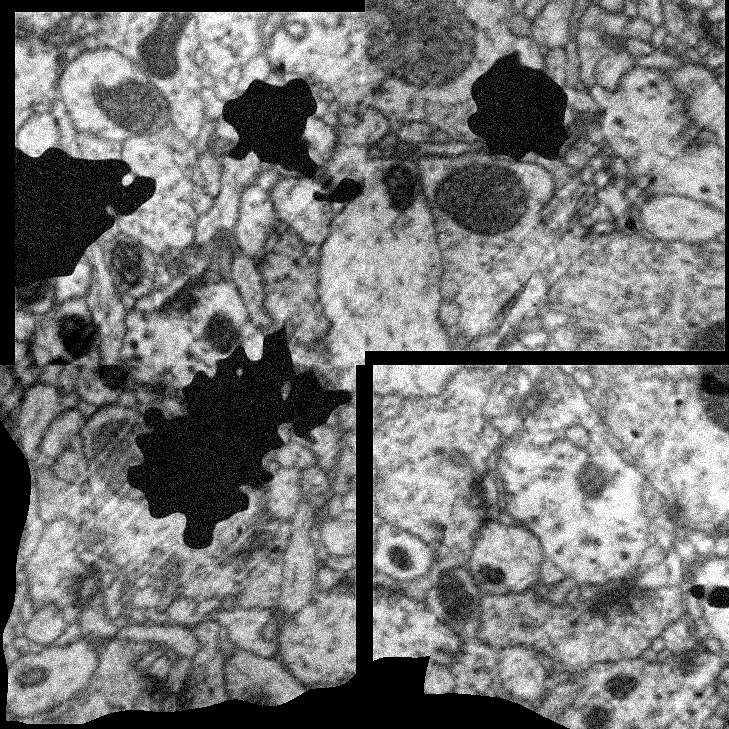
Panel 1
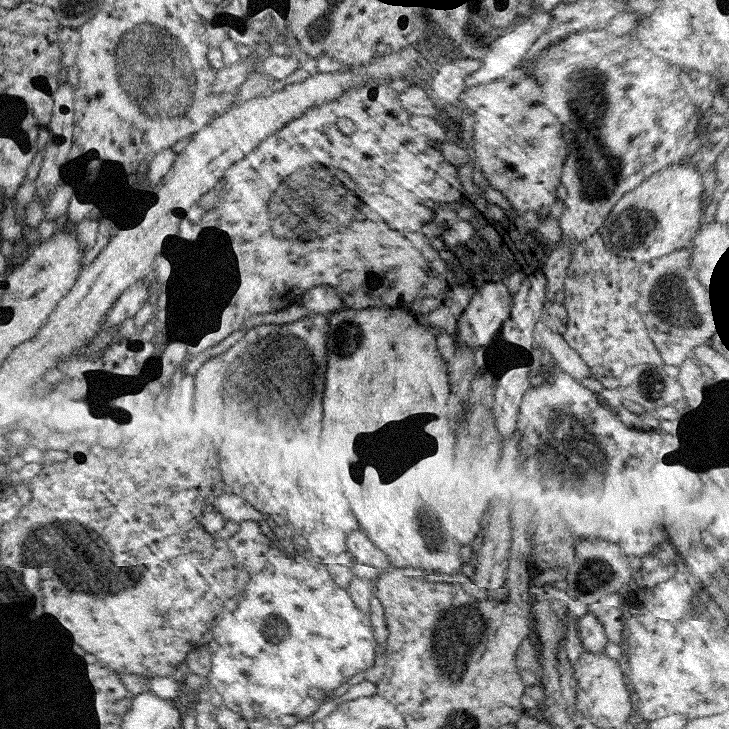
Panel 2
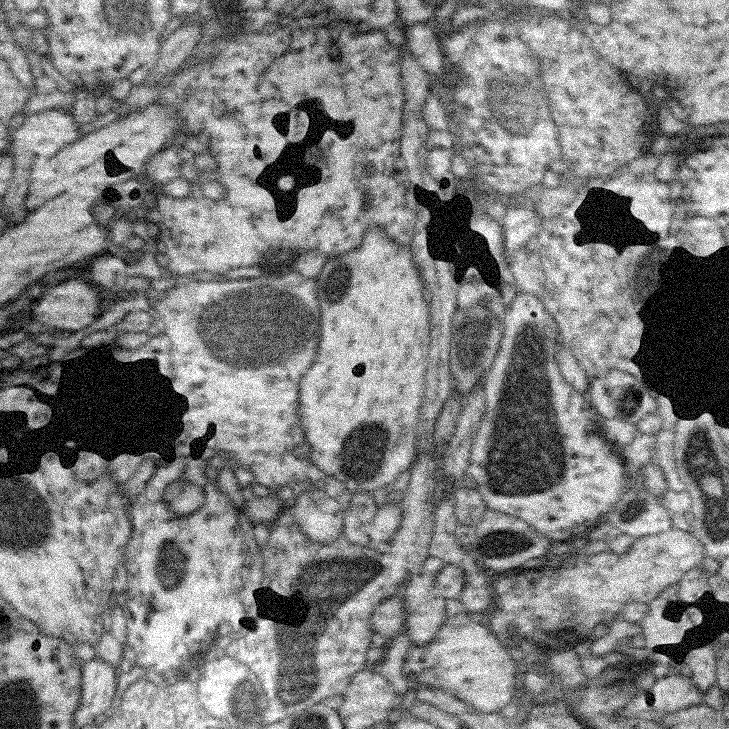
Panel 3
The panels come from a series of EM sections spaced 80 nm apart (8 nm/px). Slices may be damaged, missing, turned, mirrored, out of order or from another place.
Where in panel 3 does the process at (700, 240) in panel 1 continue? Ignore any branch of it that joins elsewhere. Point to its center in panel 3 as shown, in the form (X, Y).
(73, 305)

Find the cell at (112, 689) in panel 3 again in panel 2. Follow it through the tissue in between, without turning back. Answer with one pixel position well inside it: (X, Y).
(153, 720)

